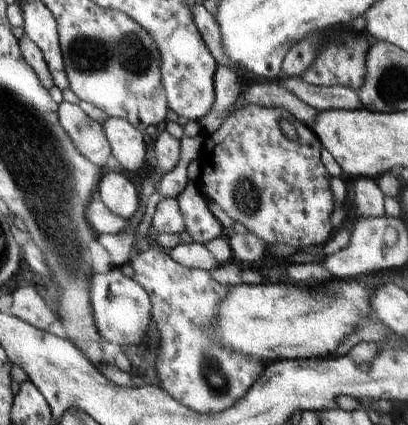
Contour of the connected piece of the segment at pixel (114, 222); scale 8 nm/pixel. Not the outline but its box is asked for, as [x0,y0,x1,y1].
[85,196,129,235]

